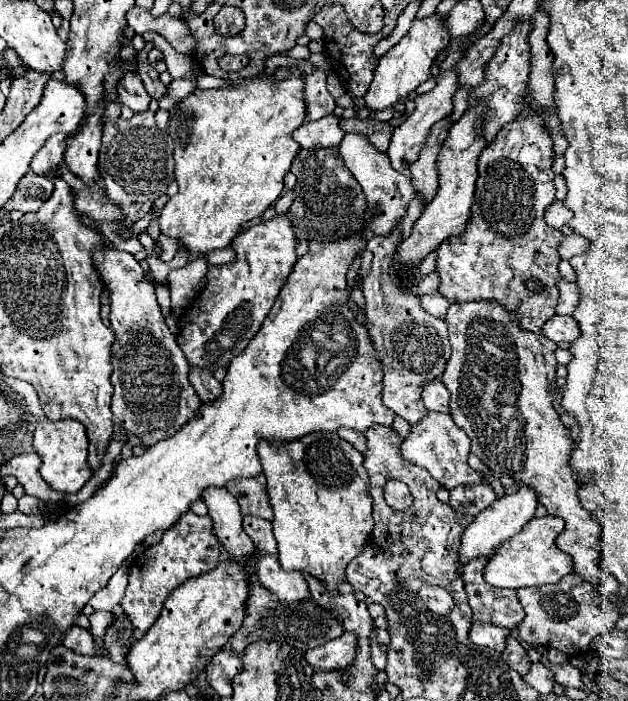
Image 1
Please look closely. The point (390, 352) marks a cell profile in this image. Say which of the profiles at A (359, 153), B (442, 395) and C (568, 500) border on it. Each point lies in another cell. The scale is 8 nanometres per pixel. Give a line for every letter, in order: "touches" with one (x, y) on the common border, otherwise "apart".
A: touches (398, 222)
B: touches (420, 391)
C: touches (450, 346)

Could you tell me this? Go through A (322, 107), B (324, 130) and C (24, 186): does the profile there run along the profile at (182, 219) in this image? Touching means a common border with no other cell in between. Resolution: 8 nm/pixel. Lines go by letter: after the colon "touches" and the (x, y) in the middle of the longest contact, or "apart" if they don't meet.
A: touches (303, 98)
B: touches (293, 133)
C: apart

